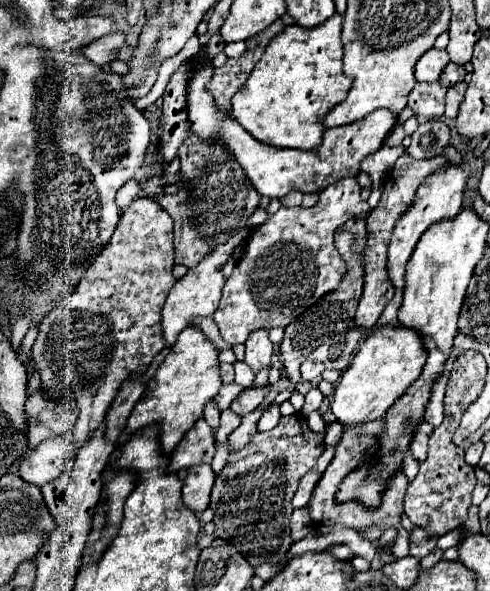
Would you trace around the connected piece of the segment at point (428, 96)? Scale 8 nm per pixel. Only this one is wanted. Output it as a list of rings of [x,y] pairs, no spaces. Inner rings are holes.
[[[417,82],[413,92],[409,94],[409,108],[413,108],[419,116],[425,118],[441,118],[445,110],[445,94],[447,88],[439,82]]]

